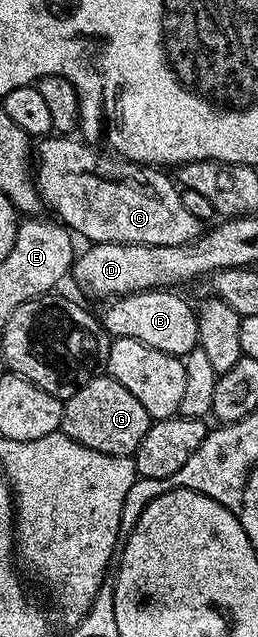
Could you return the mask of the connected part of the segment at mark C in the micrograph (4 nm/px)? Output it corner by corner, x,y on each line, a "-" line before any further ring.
47,137
40,147
38,144
37,159
42,163
37,169
37,185
76,236
84,235
92,244
185,247
204,234
204,224
185,209
180,188
166,170
118,157
106,159
71,138
75,137

